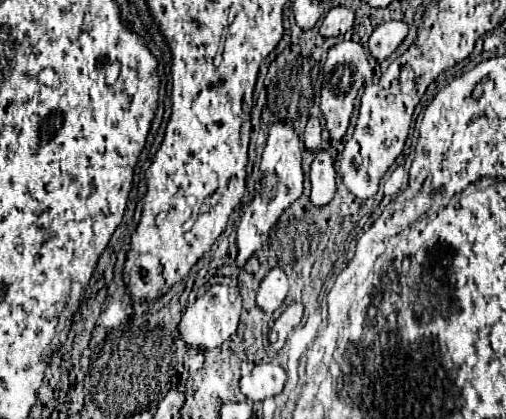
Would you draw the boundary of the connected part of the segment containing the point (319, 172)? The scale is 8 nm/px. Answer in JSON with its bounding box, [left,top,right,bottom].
[310,150,336,206]

